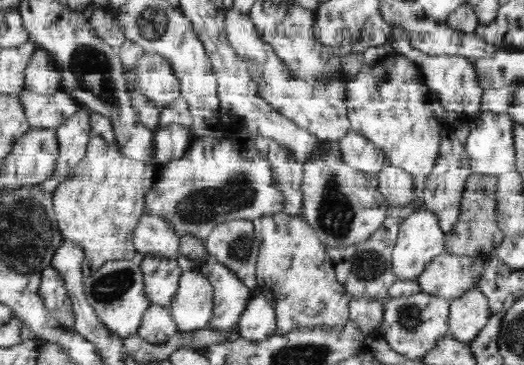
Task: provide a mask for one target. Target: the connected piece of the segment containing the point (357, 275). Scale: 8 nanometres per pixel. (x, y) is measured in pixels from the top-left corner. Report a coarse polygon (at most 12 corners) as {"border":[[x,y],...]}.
{"border":[[423,196],[390,206],[367,240],[324,244],[349,297],[381,301],[398,280],[392,252],[405,217]]}

